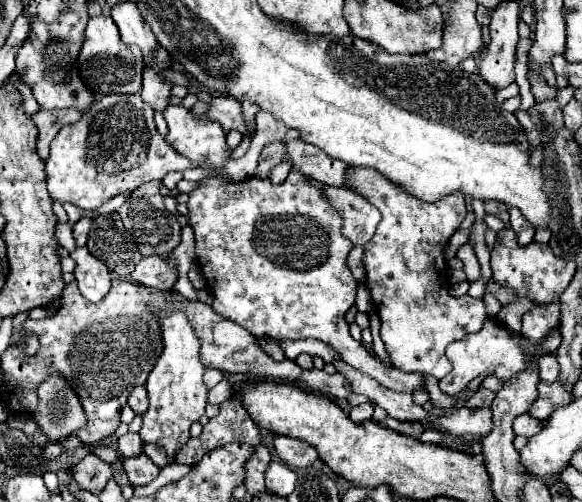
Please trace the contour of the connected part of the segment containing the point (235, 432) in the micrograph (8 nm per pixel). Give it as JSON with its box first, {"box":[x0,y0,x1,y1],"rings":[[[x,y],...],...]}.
{"box":[177,397,261,465],"rings":[[[231,397],[225,403],[221,403],[221,411],[217,417],[213,417],[205,427],[201,437],[189,439],[185,447],[177,453],[177,463],[183,465],[197,465],[201,457],[213,449],[219,449],[229,443],[249,443],[259,445],[261,435],[259,427],[249,419],[247,411],[241,407],[241,401]]]}

